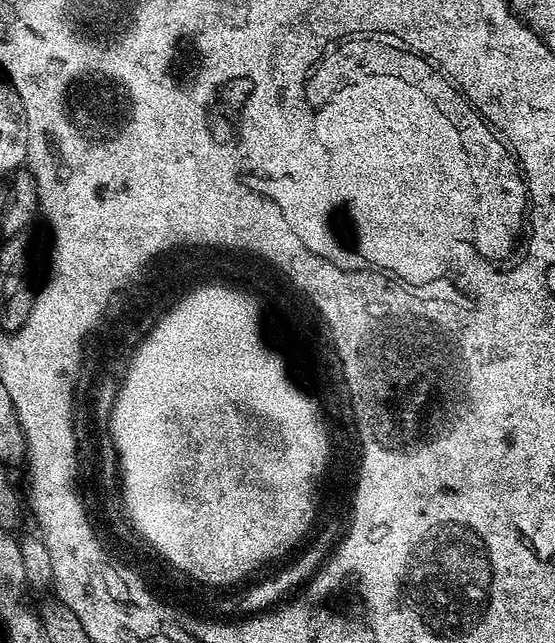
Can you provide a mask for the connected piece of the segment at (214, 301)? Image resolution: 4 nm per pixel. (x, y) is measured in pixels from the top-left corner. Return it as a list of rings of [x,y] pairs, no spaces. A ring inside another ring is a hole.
[[[212,284],[209,288],[195,287],[183,293],[161,315],[160,319],[156,321],[154,330],[150,330],[150,334],[146,336],[146,342],[140,347],[140,353],[134,354],[134,359],[136,359],[136,364],[130,366],[132,372],[126,373],[128,380],[119,385],[118,394],[112,400],[112,412],[116,415],[114,422],[116,424],[116,429],[114,429],[116,449],[114,451],[124,463],[122,482],[128,488],[128,513],[126,516],[127,519],[132,519],[133,526],[131,525],[131,527],[135,529],[138,536],[148,536],[148,540],[152,540],[152,544],[159,546],[160,552],[168,552],[168,556],[172,556],[172,560],[176,560],[176,564],[180,564],[180,568],[188,568],[189,574],[202,582],[204,580],[230,582],[232,576],[242,578],[244,572],[256,570],[258,566],[275,562],[276,552],[284,552],[284,548],[288,548],[288,544],[292,544],[292,540],[296,540],[296,536],[300,536],[300,532],[304,532],[304,528],[308,528],[308,520],[312,520],[312,492],[316,489],[316,476],[320,476],[320,467],[324,465],[324,432],[320,432],[320,420],[316,420],[316,412],[312,412],[312,404],[308,404],[308,400],[304,400],[304,396],[300,396],[300,392],[296,392],[296,388],[292,388],[292,384],[288,384],[287,378],[284,377],[284,368],[280,368],[280,360],[276,360],[276,356],[272,356],[272,352],[268,352],[268,348],[264,348],[264,340],[260,340],[260,327],[256,324],[256,308],[252,308],[252,303],[246,298],[246,294],[238,294],[238,290],[220,288],[217,284]]]

